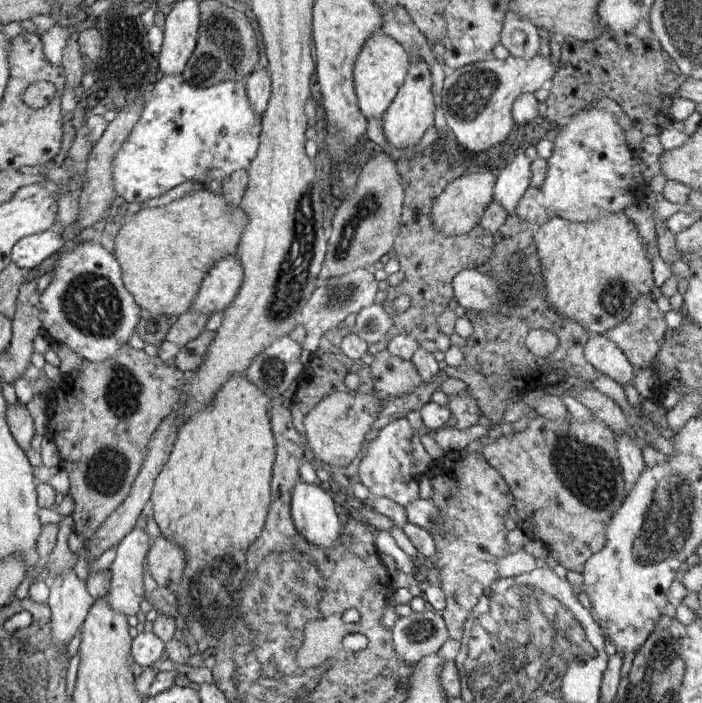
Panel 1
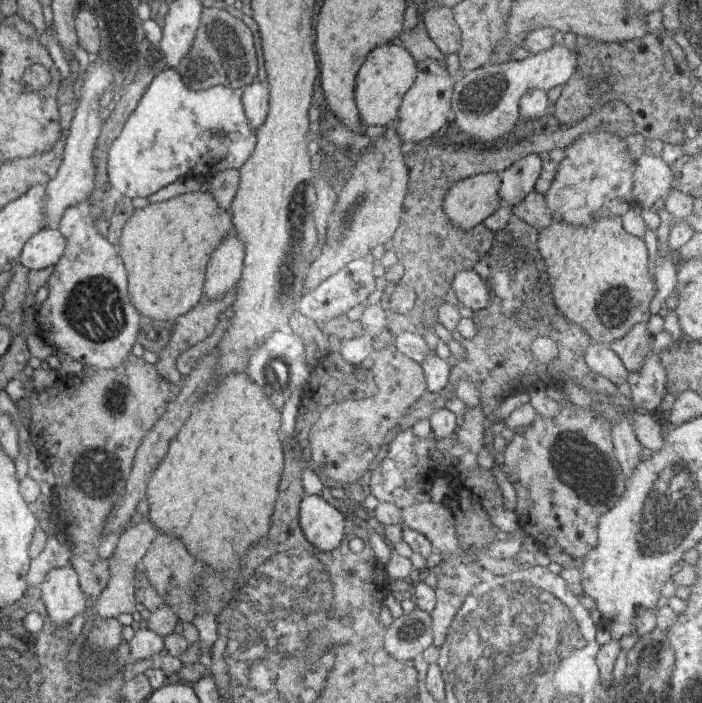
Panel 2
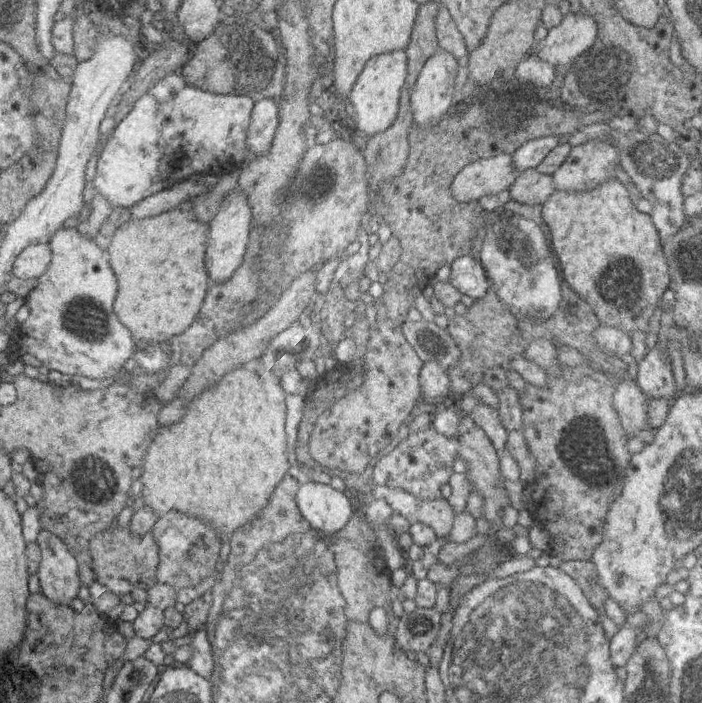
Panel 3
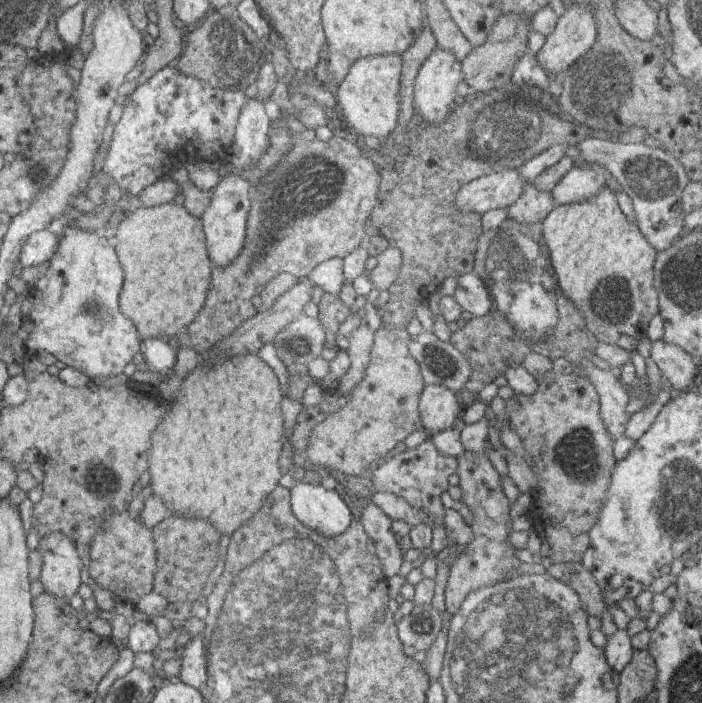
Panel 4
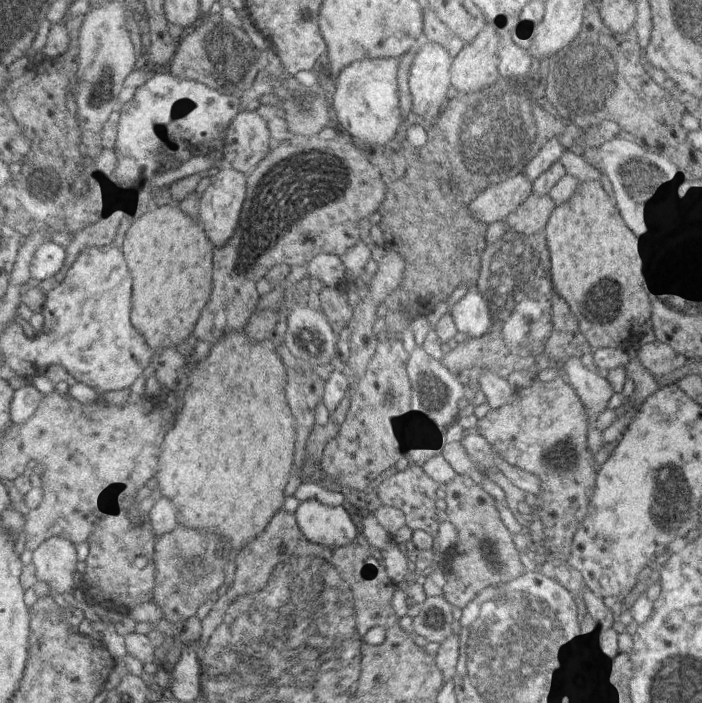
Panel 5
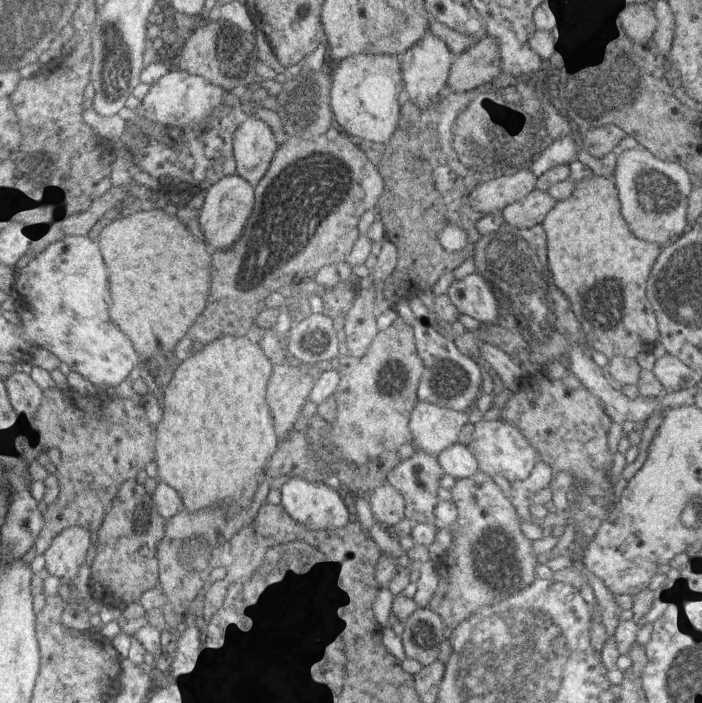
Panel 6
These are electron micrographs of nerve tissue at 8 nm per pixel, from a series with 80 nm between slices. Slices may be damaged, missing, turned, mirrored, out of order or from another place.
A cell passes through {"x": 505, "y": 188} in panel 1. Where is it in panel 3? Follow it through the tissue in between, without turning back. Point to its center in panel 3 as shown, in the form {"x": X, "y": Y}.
{"x": 527, "y": 158}

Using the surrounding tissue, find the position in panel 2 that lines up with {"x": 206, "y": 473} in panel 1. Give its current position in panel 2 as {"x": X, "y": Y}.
{"x": 207, "y": 486}

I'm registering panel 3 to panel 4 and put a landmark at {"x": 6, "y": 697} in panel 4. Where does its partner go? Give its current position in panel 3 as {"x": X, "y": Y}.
{"x": 6, "y": 697}

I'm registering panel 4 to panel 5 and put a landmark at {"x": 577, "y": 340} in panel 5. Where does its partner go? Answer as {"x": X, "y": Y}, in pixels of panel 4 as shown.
{"x": 585, "y": 333}

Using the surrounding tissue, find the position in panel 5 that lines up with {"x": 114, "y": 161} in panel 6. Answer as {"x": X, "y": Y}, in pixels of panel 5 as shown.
{"x": 118, "y": 166}

